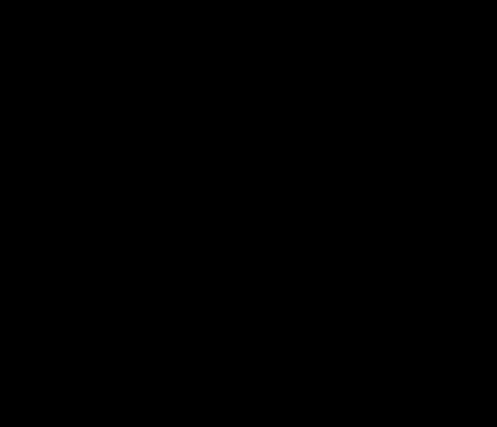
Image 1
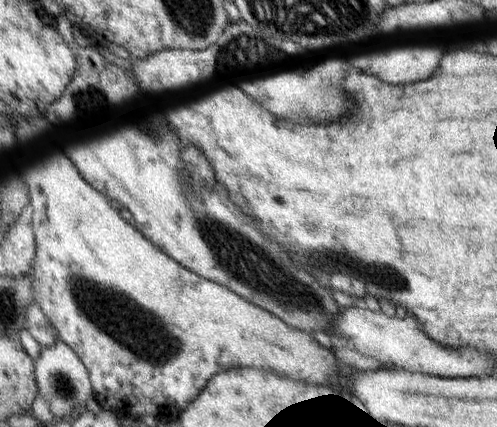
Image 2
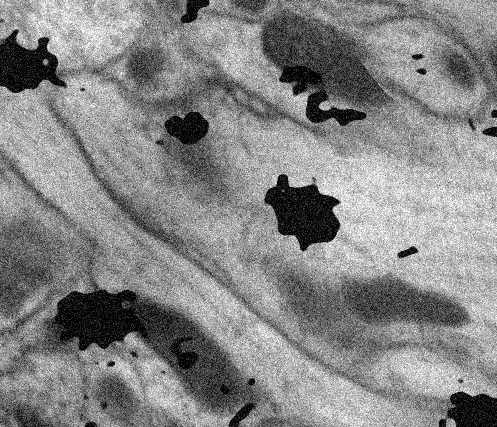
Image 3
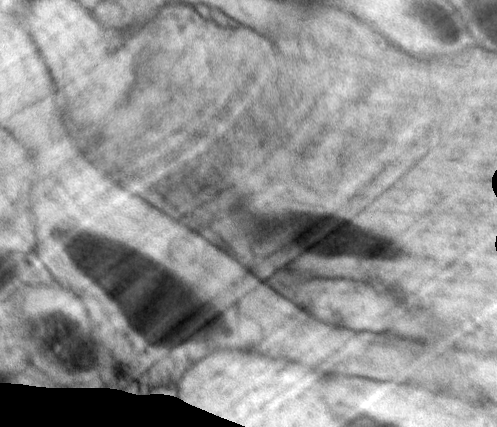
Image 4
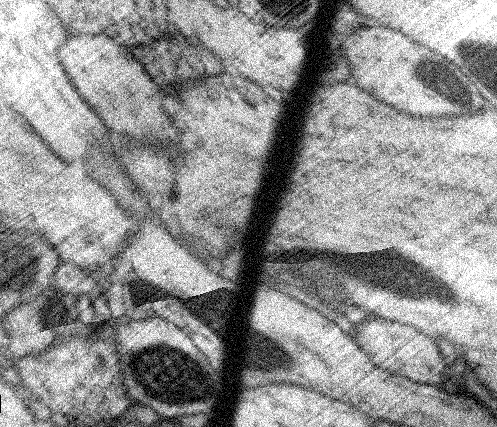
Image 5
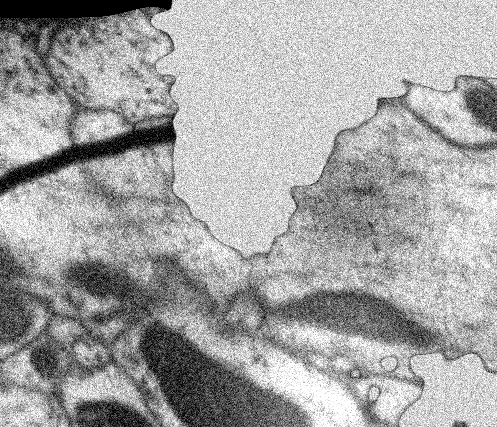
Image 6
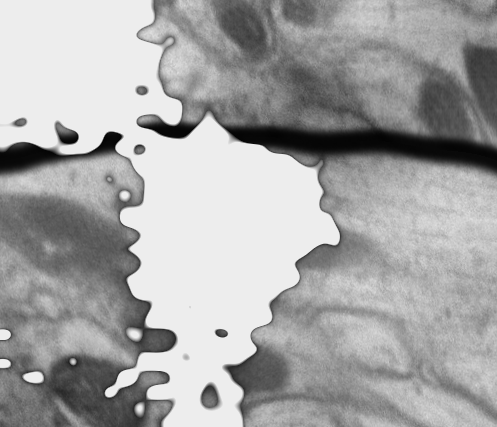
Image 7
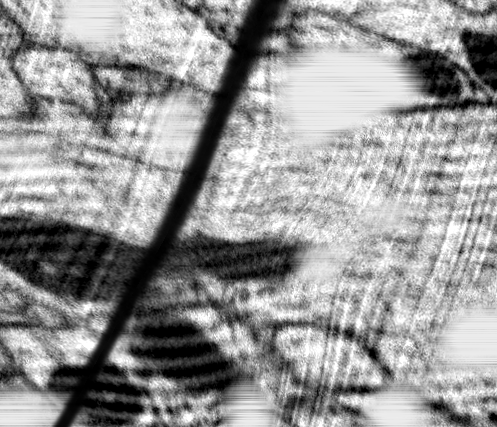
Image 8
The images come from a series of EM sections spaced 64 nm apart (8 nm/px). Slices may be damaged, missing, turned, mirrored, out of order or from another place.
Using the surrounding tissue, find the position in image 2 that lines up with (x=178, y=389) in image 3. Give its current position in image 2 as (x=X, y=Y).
(x=123, y=363)

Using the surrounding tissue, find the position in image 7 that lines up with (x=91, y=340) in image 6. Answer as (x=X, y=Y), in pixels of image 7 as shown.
(x=55, y=290)

